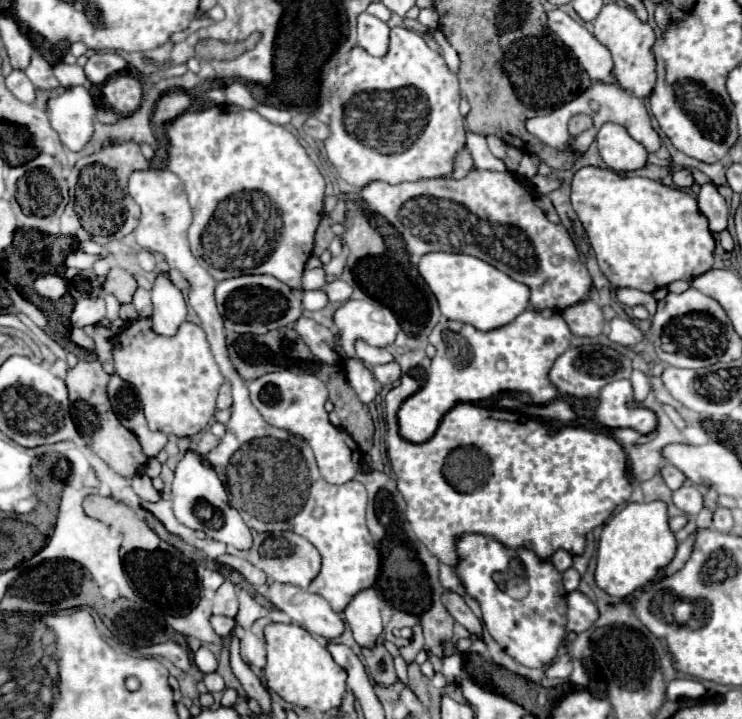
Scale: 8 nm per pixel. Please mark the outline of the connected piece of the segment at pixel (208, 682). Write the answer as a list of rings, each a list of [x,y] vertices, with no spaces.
[[[210,673],[210,675],[204,675],[204,685],[210,693],[216,693],[216,691],[224,691],[224,681],[218,673]]]

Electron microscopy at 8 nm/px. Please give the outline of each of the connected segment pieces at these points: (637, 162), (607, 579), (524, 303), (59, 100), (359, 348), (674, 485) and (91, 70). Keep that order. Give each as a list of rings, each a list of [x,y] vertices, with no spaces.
[[[604,123],[596,141],[604,163],[614,171],[634,171],[646,165],[648,151],[644,145],[636,143],[636,139],[616,123]]]
[[[628,503],[616,511],[604,525],[598,543],[596,585],[612,597],[624,599],[656,575],[658,567],[666,567],[676,553],[676,539],[668,527],[666,503]]]
[[[434,251],[422,255],[416,263],[416,269],[428,283],[430,291],[436,295],[442,315],[452,321],[468,323],[478,331],[492,331],[502,325],[508,325],[518,313],[528,307],[528,287],[510,279],[508,275],[478,257]]]
[[[84,87],[64,89],[60,95],[48,99],[48,119],[52,129],[58,133],[60,141],[72,149],[80,151],[92,137],[94,123],[94,101]]]
[[[358,341],[356,343],[356,357],[360,361],[364,361],[366,365],[380,365],[380,363],[390,363],[394,361],[392,353],[388,353],[384,347],[370,347],[368,343],[364,341]]]
[[[666,465],[666,467],[660,469],[660,475],[662,475],[664,483],[666,483],[670,489],[678,489],[678,487],[684,483],[684,475],[682,475],[676,467]]]
[[[100,51],[96,55],[92,55],[88,59],[88,63],[84,65],[84,73],[88,77],[90,83],[104,83],[108,77],[120,73],[126,69],[126,61],[124,57],[120,57],[118,53],[108,53],[108,51]]]

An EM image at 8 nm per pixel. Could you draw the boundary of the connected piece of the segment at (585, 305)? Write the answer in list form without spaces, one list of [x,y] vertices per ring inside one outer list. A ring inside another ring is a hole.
[[[592,289],[592,295],[588,301],[582,301],[574,307],[564,309],[562,317],[576,337],[598,337],[604,329],[604,317],[598,307],[596,289]]]

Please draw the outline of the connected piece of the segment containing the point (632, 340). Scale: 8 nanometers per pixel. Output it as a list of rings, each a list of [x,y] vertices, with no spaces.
[[[614,317],[614,319],[608,323],[608,339],[610,339],[612,343],[632,347],[632,345],[636,345],[636,343],[642,339],[642,333],[634,327],[632,321],[622,319],[622,317]]]

